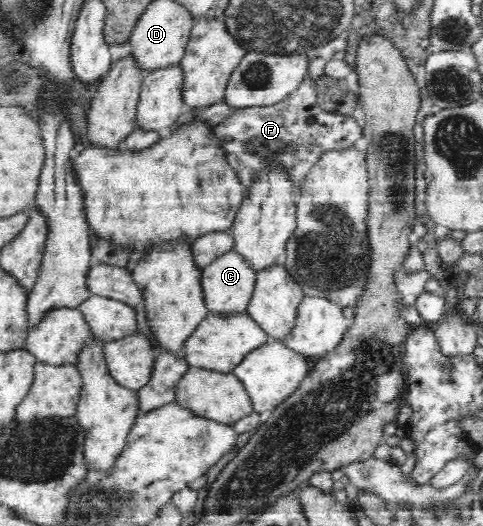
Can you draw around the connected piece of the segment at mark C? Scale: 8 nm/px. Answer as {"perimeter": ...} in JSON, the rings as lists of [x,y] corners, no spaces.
{"perimeter":[[[234,249],[214,259],[203,268],[203,292],[208,309],[215,313],[245,311],[255,293],[257,273],[252,263]]]}

